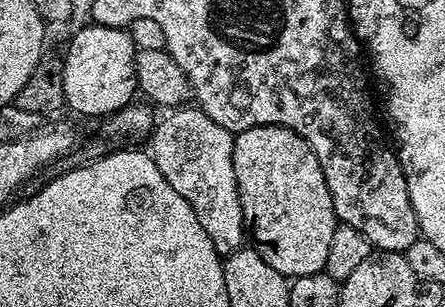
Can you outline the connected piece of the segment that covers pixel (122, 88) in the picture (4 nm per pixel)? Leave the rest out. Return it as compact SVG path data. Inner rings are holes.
M94 22L88 23L88 25L88 28L81 29L68 42L67 52L65 51L63 56L65 62L65 105L68 109L72 108L79 116L106 118L136 99L135 54L137 49L131 40L130 31L101 26Z

